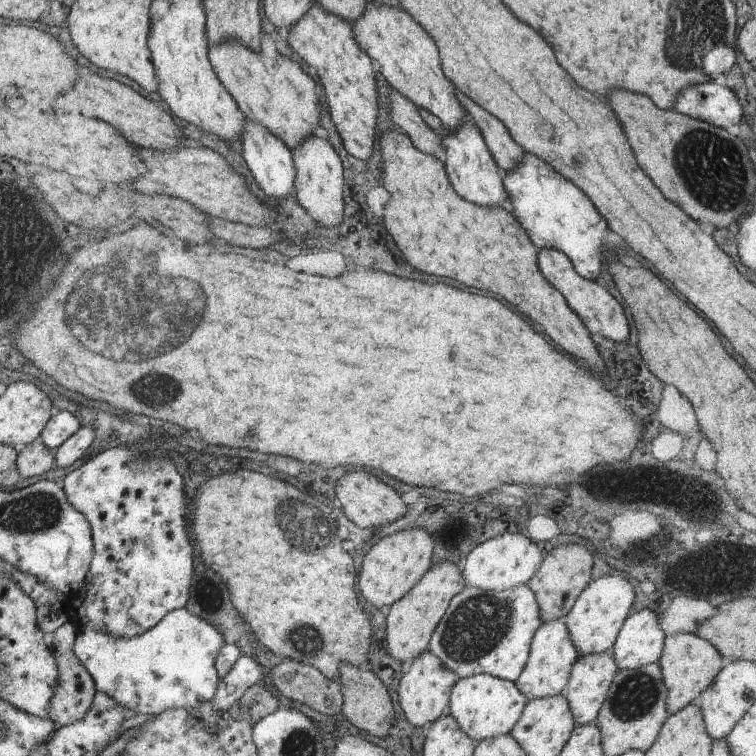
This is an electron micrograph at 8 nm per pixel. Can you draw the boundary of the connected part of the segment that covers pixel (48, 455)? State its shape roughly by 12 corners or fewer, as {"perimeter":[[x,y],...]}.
{"perimeter":[[39,438],[20,454],[23,478],[54,468],[56,454]]}

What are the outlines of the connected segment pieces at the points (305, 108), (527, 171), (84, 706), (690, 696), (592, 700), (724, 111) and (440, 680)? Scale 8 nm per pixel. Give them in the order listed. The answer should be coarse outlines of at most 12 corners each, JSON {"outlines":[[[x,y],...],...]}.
{"outlines":[[[241,40],[209,58],[249,120],[292,150],[321,122],[317,82]],[[533,154],[503,177],[540,250],[601,281],[609,226],[589,196]],[[79,628],[54,632],[61,670],[51,719],[57,729],[83,720],[96,681],[74,651]],[[696,633],[665,636],[668,714],[696,702],[721,656]],[[613,650],[582,655],[565,694],[577,727],[597,722],[618,671]],[[712,81],[688,85],[673,110],[717,128],[741,120],[741,104]],[[423,652],[402,676],[398,702],[419,728],[448,713],[458,674]]]}

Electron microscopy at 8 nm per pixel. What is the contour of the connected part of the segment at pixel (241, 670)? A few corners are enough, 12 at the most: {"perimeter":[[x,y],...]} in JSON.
{"perimeter":[[243,654],[221,679],[212,707],[231,710],[261,684],[261,664]]}

